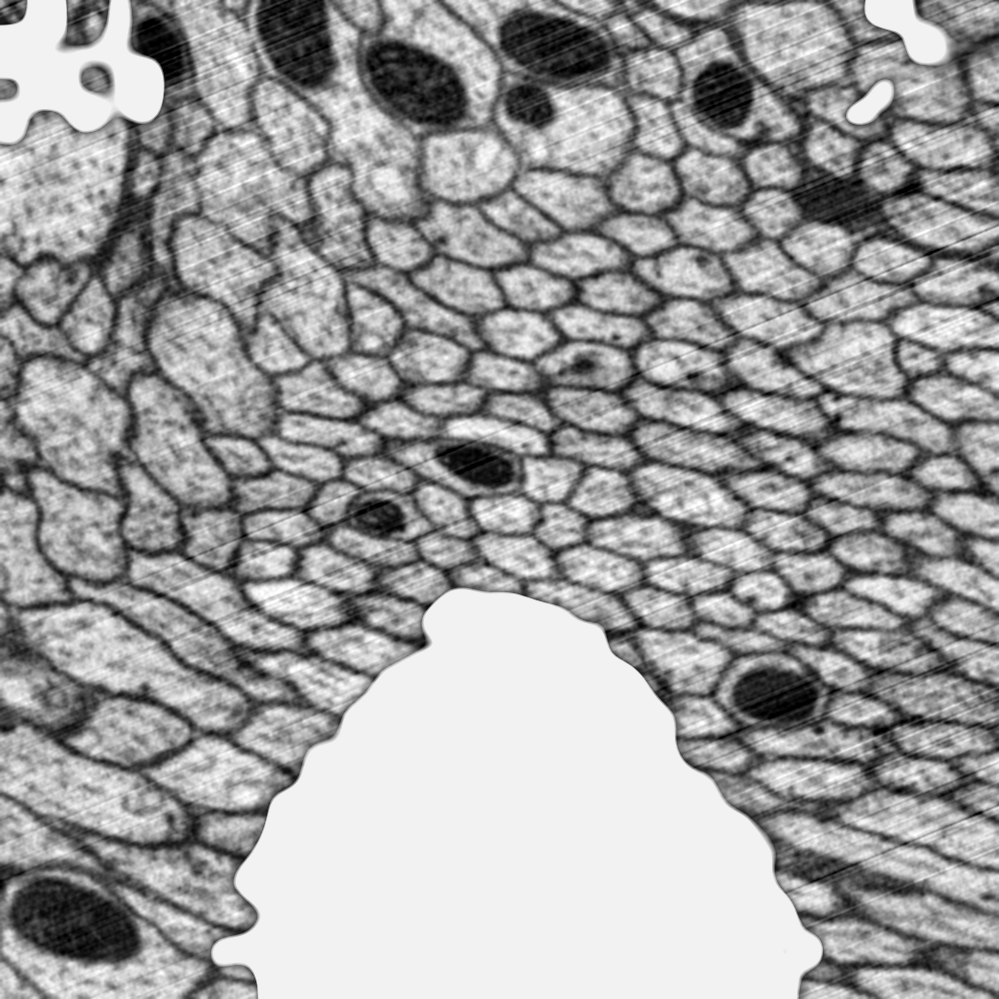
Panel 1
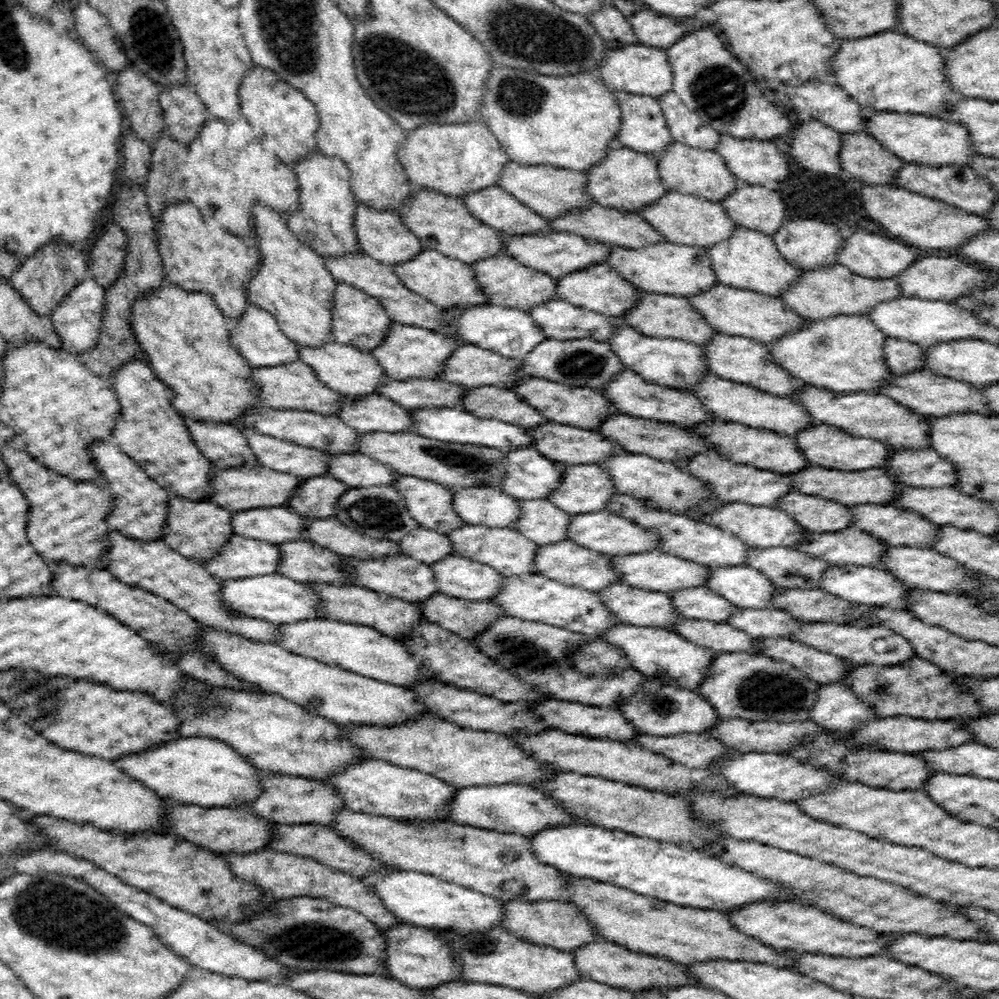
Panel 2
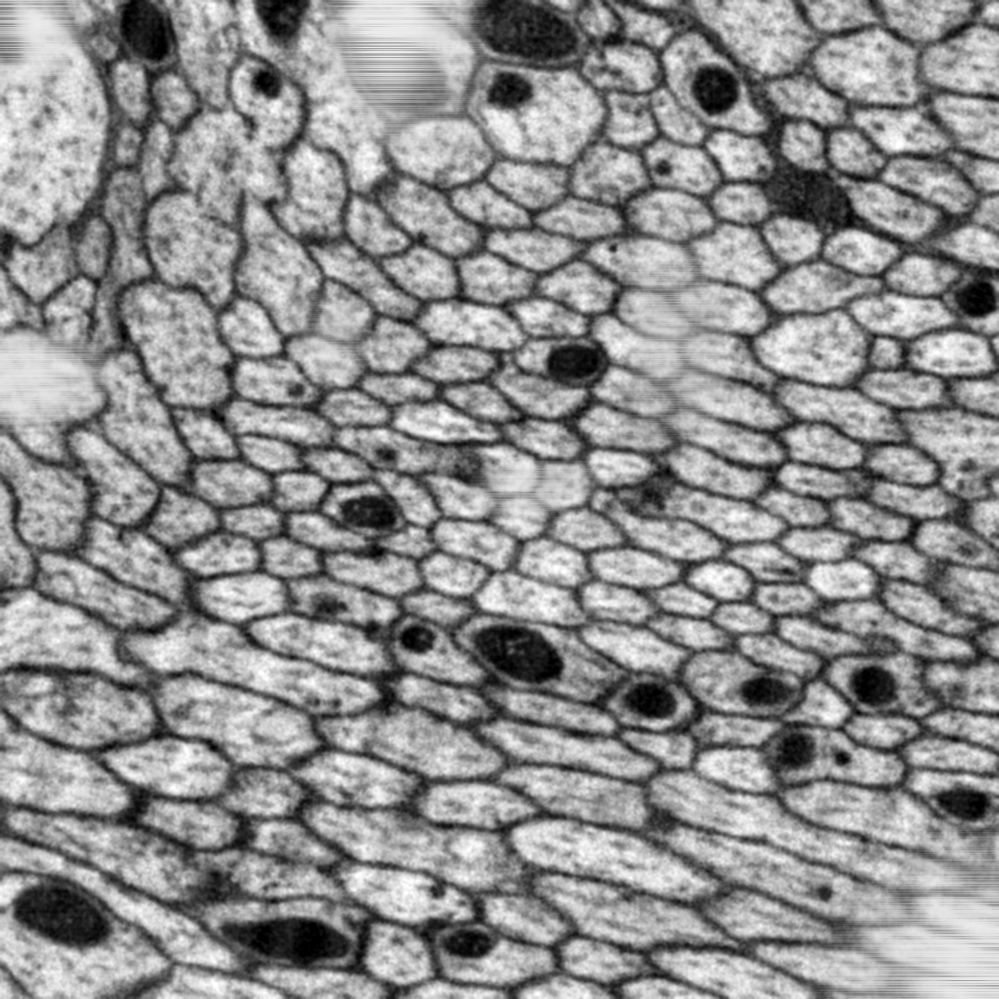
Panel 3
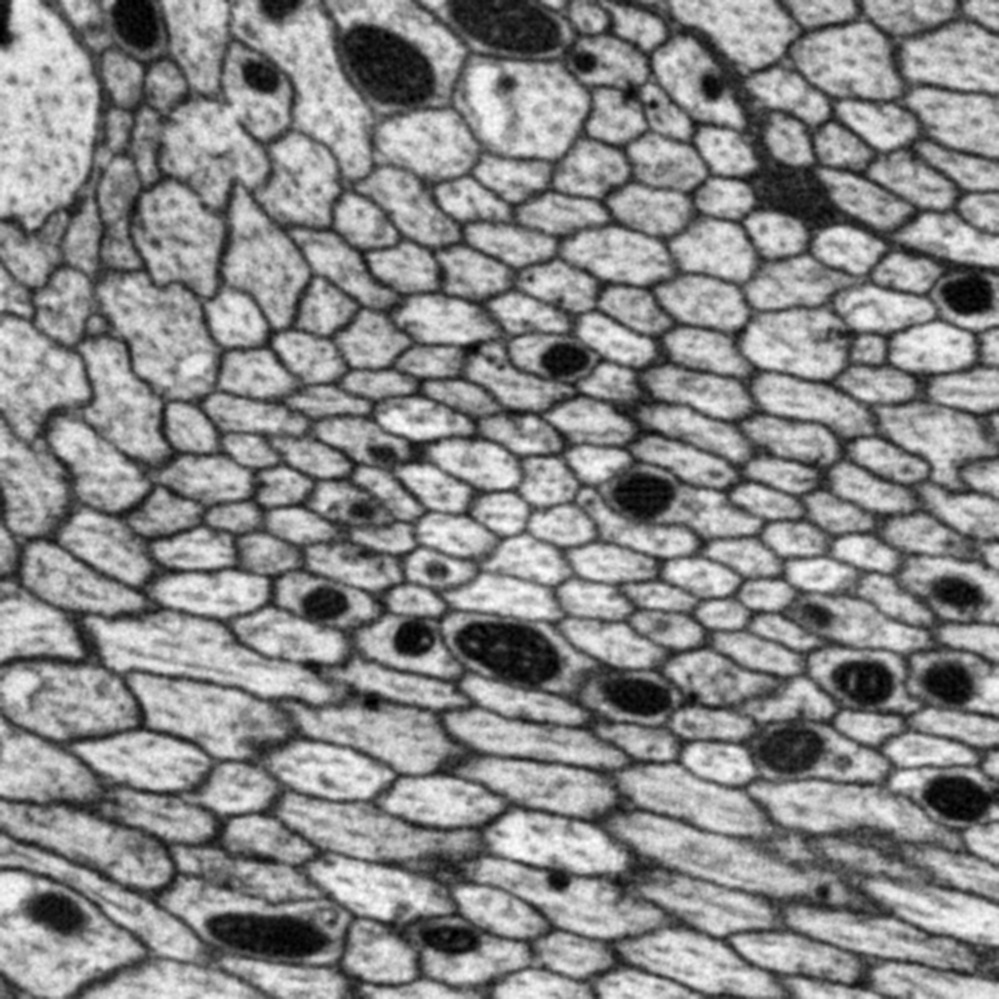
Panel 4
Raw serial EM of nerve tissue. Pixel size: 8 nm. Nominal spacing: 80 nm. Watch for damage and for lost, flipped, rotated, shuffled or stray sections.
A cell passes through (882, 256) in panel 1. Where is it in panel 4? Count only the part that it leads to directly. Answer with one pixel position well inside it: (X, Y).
(841, 247)

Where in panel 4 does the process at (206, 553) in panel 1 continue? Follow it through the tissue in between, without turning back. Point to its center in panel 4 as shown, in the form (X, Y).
(163, 514)

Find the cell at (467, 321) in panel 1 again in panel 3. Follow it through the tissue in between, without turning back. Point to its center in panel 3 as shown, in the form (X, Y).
(342, 262)

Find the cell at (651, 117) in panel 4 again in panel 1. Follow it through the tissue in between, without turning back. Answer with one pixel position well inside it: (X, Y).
(693, 131)

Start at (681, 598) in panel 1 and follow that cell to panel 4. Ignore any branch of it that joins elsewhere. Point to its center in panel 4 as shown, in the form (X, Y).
(582, 598)

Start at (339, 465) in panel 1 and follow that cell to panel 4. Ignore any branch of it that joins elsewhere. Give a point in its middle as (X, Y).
(252, 450)

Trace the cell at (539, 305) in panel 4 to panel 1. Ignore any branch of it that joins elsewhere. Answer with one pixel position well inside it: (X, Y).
(576, 322)

